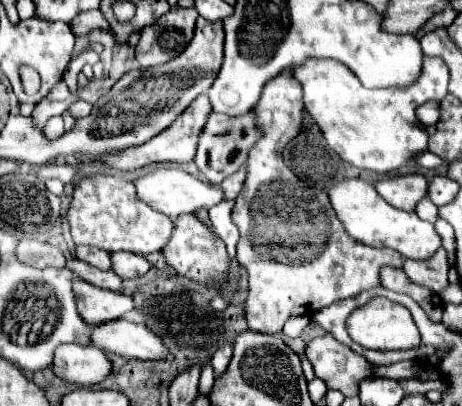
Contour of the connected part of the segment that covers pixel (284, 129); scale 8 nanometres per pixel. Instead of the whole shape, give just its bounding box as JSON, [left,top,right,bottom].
[231,69,403,333]

